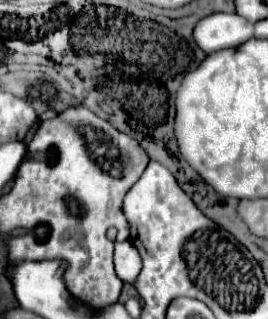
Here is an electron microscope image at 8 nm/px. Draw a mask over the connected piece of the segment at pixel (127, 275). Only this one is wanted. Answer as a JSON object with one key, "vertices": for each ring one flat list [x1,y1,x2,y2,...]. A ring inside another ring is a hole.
{"vertices":[[130,241,116,243,114,250,114,267,118,277,124,282,133,284,142,268,139,252]]}

